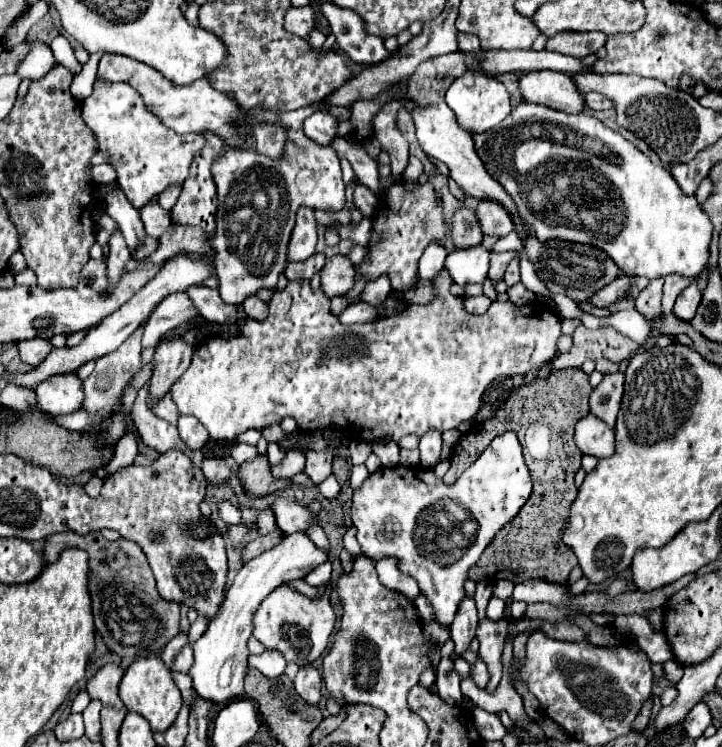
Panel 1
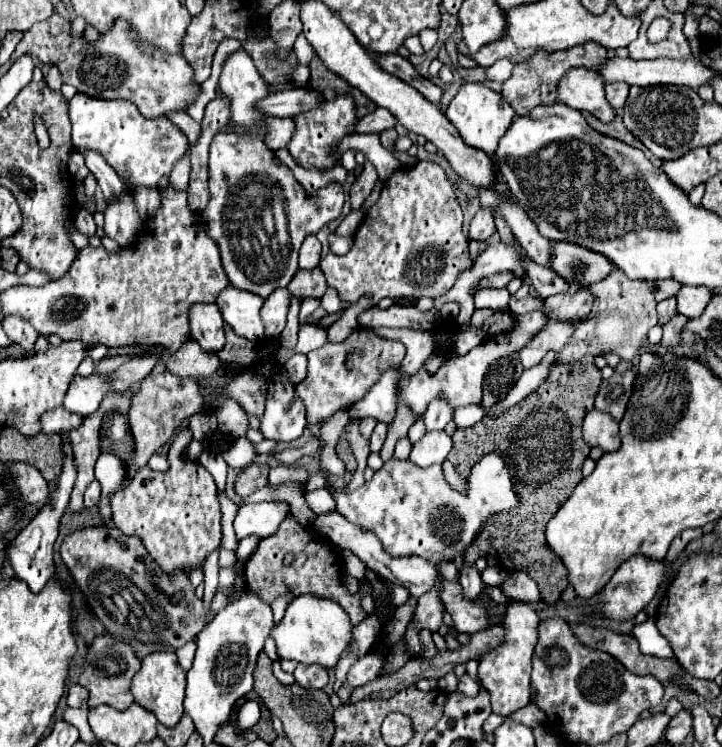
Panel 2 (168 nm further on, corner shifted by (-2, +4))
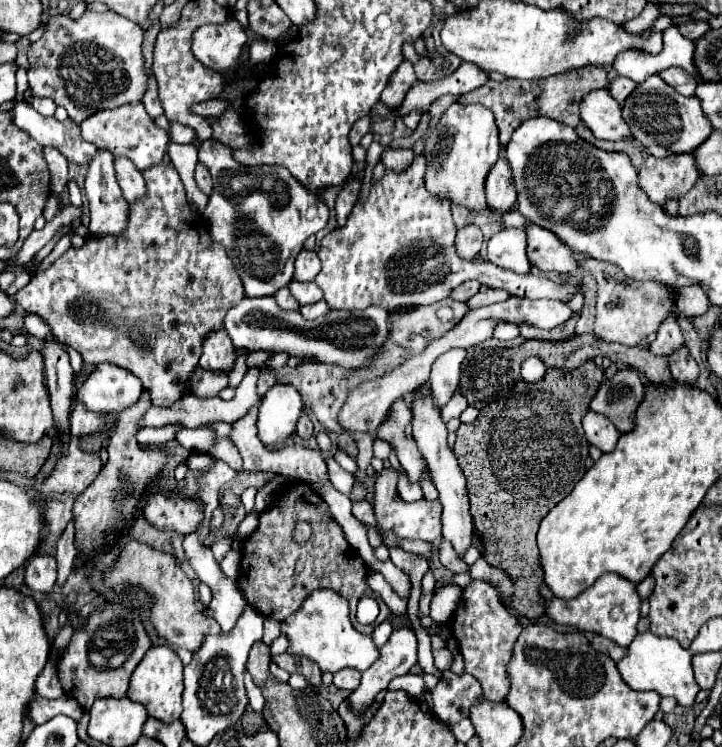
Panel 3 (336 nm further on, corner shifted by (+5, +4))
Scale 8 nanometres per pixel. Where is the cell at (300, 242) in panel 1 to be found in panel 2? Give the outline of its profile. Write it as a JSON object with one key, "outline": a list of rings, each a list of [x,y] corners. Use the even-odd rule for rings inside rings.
{"outline":[[[307,235],[307,239],[301,245],[299,251],[299,267],[301,269],[313,269],[319,265],[321,259],[321,243],[317,235]]]}

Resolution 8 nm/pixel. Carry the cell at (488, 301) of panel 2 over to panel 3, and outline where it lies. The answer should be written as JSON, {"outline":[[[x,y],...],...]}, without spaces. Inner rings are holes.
{"outline":[[[500,323],[500,327],[496,327],[496,331],[494,331],[494,337],[496,339],[516,339],[516,337],[520,337],[520,331],[516,325]]]}

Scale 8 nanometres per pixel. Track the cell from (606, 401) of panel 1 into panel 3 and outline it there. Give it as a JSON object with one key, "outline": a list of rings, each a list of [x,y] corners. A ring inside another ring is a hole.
{"outline":[[[632,367],[620,369],[612,379],[606,379],[594,395],[590,409],[606,415],[620,433],[634,429],[634,415],[644,399],[644,385]]]}

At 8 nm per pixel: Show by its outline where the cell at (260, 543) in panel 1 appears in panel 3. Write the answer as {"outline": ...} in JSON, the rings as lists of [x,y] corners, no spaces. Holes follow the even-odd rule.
{"outline":[[[284,483],[280,493],[272,499],[272,505],[260,513],[258,527],[252,531],[248,539],[242,541],[242,565],[238,575],[238,587],[244,593],[248,605],[256,609],[264,617],[272,617],[276,621],[284,621],[288,615],[296,613],[304,599],[316,591],[330,587],[344,595],[350,603],[350,619],[356,631],[364,635],[372,635],[374,627],[378,627],[388,615],[390,607],[382,601],[378,593],[374,593],[368,583],[368,567],[362,557],[352,549],[334,515],[324,503],[310,503],[306,493],[312,489],[306,483]],[[294,519],[308,519],[312,523],[312,539],[306,545],[292,543]],[[300,559],[300,575],[296,575],[296,561]],[[360,597],[372,597],[380,605],[380,615],[372,625],[360,625],[356,621],[356,605]]]}

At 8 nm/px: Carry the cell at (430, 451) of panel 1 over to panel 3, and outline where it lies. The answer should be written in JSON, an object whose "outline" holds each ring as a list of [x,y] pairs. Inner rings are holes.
{"outline":[[[466,349],[444,351],[432,365],[430,385],[436,403],[442,407],[456,391],[460,379],[460,365],[466,359]]]}

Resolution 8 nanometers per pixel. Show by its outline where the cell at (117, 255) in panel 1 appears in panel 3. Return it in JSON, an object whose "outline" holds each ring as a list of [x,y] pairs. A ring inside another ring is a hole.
{"outline":[[[98,151],[94,159],[88,165],[86,181],[84,181],[86,197],[90,203],[90,227],[88,231],[92,235],[116,235],[120,229],[126,229],[128,223],[128,201],[124,201],[122,191],[116,183],[116,175],[112,171],[112,153],[110,151]]]}

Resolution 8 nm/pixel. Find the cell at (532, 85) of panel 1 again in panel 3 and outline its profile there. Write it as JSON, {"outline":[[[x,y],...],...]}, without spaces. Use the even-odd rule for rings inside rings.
{"outline":[[[596,89],[584,97],[580,103],[580,115],[598,139],[632,139],[630,125],[622,117],[622,105],[608,89]]]}

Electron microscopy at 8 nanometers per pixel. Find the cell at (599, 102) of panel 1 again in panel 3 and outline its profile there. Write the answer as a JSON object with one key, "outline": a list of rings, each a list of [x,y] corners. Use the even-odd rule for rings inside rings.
{"outline":[[[616,77],[608,89],[618,103],[624,103],[626,97],[636,89],[636,83],[632,83],[632,79],[628,79],[628,77]]]}

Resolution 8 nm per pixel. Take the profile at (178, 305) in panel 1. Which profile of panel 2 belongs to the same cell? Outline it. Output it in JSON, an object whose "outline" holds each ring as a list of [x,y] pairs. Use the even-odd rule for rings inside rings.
{"outline":[[[195,303],[189,307],[189,329],[203,351],[219,351],[225,345],[223,317],[215,303]]]}

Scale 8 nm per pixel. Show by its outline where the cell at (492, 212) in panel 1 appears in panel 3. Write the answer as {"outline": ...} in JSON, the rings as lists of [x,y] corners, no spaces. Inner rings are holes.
{"outline":[[[468,225],[468,227],[458,231],[458,235],[456,235],[456,253],[462,259],[472,261],[478,255],[480,247],[482,247],[482,231],[480,231],[480,227]]]}

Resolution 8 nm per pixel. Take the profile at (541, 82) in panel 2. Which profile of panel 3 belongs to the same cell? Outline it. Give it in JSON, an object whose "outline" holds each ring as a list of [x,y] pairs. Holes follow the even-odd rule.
{"outline":[[[584,67],[584,71],[570,71],[564,75],[550,75],[548,79],[532,79],[532,81],[520,81],[520,79],[506,79],[502,83],[488,81],[484,87],[476,91],[468,91],[458,97],[458,103],[480,103],[488,107],[494,117],[500,131],[500,147],[504,149],[520,123],[532,117],[550,117],[560,123],[566,123],[570,127],[578,127],[582,123],[580,119],[580,101],[584,95],[588,95],[594,89],[608,87],[608,73],[604,67]]]}

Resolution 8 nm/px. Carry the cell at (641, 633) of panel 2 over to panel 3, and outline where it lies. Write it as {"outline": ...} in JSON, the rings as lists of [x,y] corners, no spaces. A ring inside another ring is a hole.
{"outline":[[[638,633],[626,655],[616,663],[624,683],[636,691],[658,691],[662,697],[676,697],[680,705],[692,705],[700,687],[694,681],[690,667],[692,651],[684,649],[676,639],[660,637],[654,633]]]}

